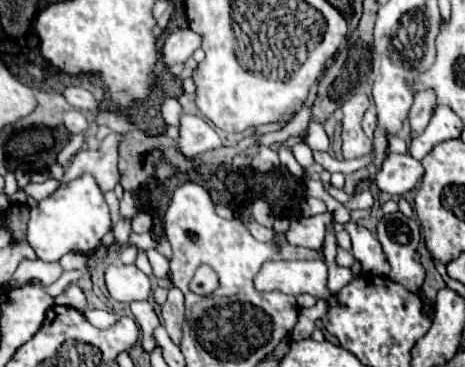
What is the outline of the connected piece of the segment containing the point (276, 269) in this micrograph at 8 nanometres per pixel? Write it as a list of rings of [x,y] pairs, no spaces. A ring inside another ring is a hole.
[[[267,261],[255,277],[257,291],[283,291],[287,295],[309,293],[327,301],[329,307],[339,305],[339,297],[327,289],[325,261]]]

